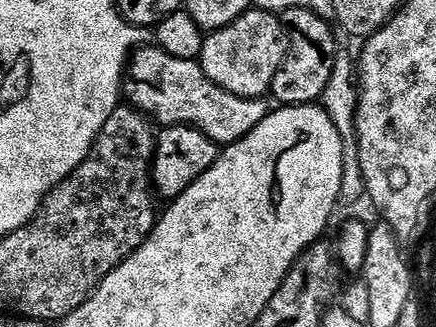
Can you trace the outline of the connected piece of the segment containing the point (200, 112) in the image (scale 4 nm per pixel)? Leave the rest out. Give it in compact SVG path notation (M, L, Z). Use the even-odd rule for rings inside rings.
M148 44L131 55L122 79L122 94L127 105L140 111L153 123L165 126L192 126L198 132L210 136L223 148L242 140L270 112L264 98L243 98L218 88L210 76L200 67L199 61L178 60L166 51ZM160 122L160 123L159 123Z

